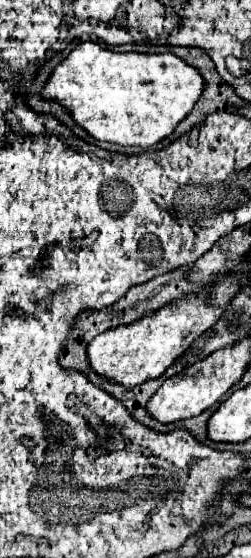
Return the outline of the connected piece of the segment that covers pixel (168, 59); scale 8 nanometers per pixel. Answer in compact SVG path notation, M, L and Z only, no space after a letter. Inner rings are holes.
M82 42L52 70L50 78L40 90L40 96L58 102L78 126L82 126L92 138L100 142L150 148L166 138L176 128L176 124L194 108L202 90L204 80L200 72L174 54L120 54L100 48L94 42Z

